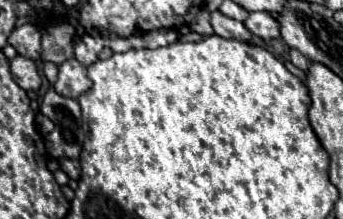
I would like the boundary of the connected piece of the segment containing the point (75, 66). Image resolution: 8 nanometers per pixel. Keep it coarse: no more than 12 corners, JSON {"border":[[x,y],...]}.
{"border":[[76,58],[60,64],[54,90],[76,100],[92,88]]}

